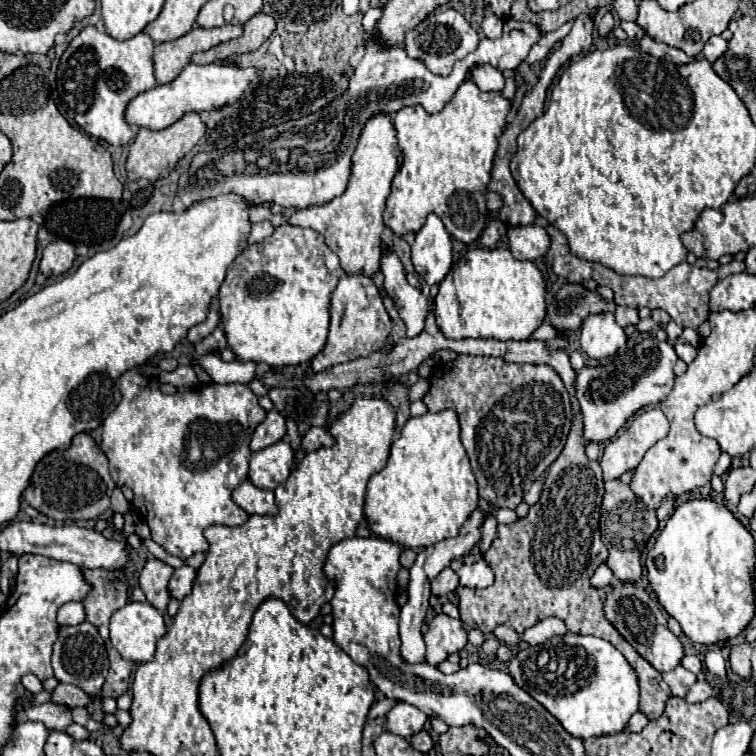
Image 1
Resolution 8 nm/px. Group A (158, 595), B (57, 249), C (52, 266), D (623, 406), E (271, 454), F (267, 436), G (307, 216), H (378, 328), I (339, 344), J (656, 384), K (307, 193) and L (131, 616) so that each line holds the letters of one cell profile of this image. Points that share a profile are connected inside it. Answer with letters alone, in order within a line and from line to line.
A
B C
D J
E
F
G
H I
K
L

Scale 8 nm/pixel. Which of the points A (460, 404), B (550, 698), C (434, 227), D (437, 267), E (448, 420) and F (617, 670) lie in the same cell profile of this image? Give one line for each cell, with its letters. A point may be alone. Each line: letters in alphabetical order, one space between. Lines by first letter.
A
B F
C D
E

